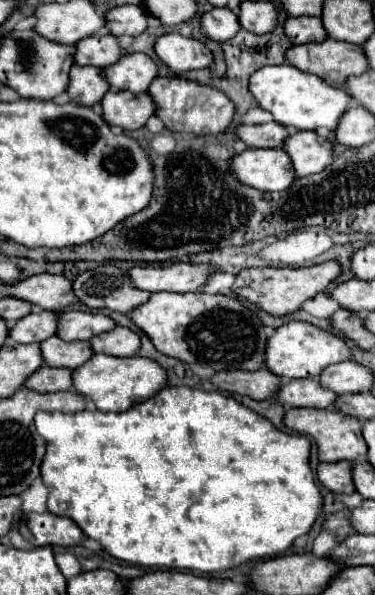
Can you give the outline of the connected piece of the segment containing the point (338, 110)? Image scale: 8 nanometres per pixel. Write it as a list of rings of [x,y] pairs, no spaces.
[[[289,64],[263,66],[253,72],[249,78],[249,92],[263,110],[273,114],[275,122],[295,130],[317,130],[321,126],[333,130],[351,102],[351,96],[343,88],[327,86],[321,78],[305,74]]]

